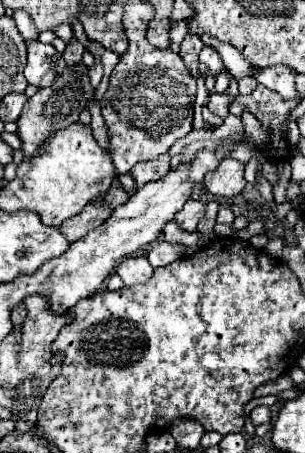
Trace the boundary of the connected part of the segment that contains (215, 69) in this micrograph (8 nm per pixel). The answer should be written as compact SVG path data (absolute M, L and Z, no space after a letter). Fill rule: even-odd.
M204 46L204 48L202 48L202 52L200 52L200 62L208 66L208 70L210 70L210 74L212 74L214 78L227 70L224 68L224 62L222 62L220 54L218 54L212 46Z

